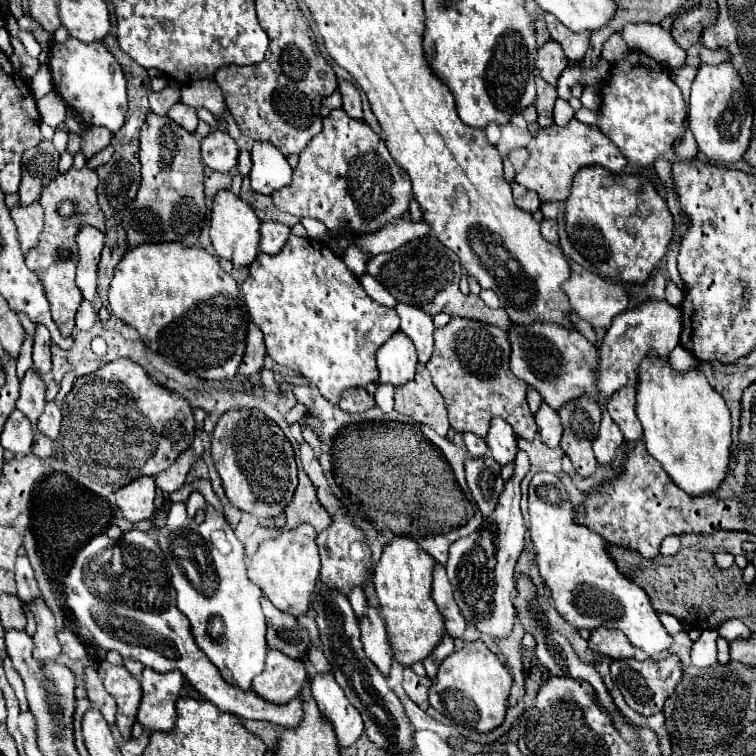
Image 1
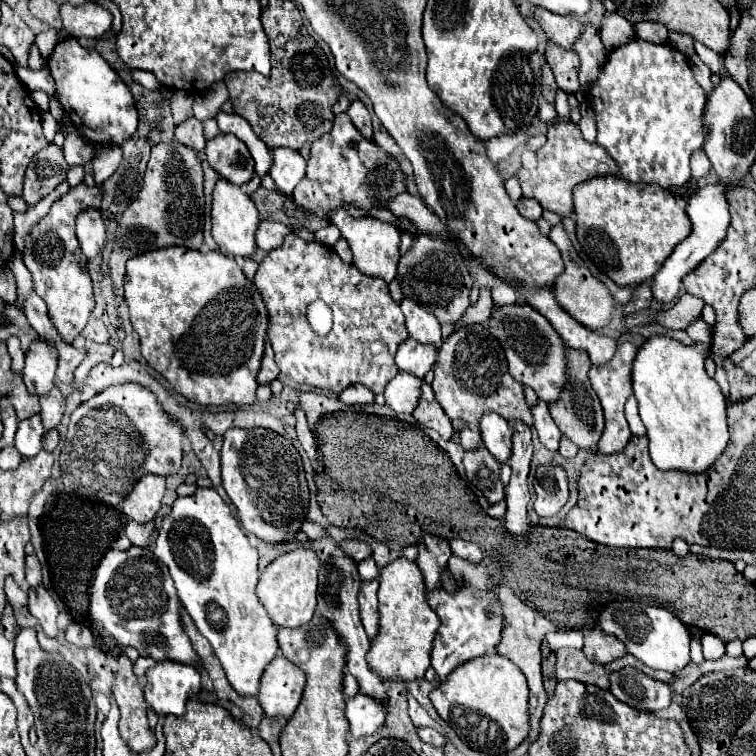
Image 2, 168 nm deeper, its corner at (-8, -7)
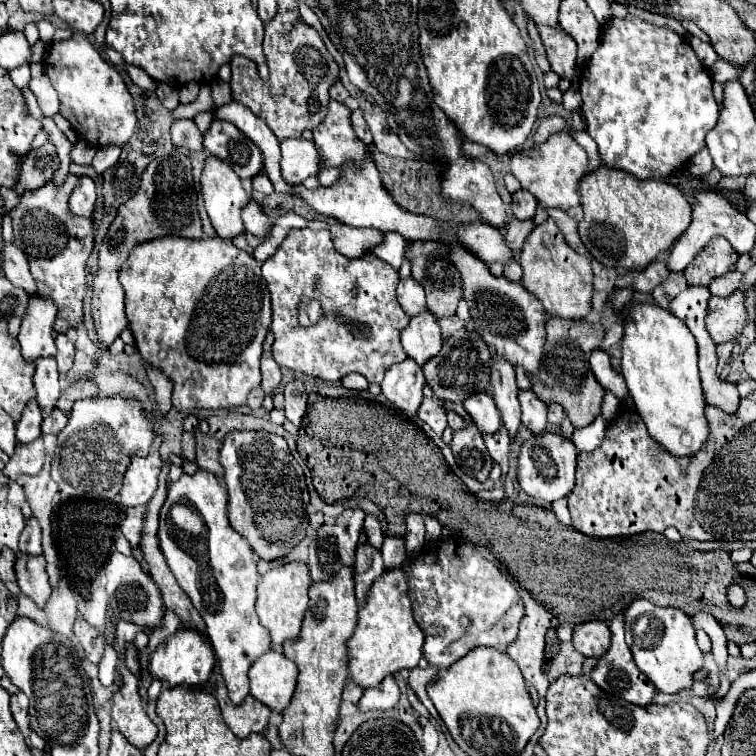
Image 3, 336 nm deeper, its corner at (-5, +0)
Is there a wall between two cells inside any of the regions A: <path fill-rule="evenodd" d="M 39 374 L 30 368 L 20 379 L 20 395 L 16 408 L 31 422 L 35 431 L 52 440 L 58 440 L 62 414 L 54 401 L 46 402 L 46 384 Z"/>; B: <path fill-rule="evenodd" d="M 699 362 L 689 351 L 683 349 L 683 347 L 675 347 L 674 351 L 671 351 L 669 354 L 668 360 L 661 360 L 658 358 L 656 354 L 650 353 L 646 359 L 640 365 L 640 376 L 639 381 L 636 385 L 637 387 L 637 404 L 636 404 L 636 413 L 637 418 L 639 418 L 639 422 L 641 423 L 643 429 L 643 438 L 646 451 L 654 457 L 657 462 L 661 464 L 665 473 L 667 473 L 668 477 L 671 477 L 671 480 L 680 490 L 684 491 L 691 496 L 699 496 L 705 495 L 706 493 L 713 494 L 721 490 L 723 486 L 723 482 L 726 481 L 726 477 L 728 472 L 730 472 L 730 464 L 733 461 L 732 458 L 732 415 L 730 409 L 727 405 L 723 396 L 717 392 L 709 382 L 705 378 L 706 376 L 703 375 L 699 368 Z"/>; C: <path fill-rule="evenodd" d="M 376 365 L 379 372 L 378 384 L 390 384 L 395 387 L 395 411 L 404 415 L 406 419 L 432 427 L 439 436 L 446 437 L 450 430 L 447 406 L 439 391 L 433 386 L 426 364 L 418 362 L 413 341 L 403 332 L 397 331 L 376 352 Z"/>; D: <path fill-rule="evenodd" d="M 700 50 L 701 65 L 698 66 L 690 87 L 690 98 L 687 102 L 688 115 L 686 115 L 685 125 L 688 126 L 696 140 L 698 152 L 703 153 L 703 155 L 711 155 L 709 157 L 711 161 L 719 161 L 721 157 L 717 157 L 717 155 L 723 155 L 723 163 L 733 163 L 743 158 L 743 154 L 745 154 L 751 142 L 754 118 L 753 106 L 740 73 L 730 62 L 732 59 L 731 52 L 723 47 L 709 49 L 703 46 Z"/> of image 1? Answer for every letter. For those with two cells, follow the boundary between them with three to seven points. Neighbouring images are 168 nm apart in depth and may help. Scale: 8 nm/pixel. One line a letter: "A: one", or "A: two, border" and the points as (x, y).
A: two, border (46, 402), (41, 415), (34, 427)
B: two, border (668, 360), (667, 363), (677, 372), (687, 372), (692, 368), (697, 368)
C: two, border (418, 362), (411, 379), (395, 388)
D: two, border (729, 62), (715, 63), (701, 64)

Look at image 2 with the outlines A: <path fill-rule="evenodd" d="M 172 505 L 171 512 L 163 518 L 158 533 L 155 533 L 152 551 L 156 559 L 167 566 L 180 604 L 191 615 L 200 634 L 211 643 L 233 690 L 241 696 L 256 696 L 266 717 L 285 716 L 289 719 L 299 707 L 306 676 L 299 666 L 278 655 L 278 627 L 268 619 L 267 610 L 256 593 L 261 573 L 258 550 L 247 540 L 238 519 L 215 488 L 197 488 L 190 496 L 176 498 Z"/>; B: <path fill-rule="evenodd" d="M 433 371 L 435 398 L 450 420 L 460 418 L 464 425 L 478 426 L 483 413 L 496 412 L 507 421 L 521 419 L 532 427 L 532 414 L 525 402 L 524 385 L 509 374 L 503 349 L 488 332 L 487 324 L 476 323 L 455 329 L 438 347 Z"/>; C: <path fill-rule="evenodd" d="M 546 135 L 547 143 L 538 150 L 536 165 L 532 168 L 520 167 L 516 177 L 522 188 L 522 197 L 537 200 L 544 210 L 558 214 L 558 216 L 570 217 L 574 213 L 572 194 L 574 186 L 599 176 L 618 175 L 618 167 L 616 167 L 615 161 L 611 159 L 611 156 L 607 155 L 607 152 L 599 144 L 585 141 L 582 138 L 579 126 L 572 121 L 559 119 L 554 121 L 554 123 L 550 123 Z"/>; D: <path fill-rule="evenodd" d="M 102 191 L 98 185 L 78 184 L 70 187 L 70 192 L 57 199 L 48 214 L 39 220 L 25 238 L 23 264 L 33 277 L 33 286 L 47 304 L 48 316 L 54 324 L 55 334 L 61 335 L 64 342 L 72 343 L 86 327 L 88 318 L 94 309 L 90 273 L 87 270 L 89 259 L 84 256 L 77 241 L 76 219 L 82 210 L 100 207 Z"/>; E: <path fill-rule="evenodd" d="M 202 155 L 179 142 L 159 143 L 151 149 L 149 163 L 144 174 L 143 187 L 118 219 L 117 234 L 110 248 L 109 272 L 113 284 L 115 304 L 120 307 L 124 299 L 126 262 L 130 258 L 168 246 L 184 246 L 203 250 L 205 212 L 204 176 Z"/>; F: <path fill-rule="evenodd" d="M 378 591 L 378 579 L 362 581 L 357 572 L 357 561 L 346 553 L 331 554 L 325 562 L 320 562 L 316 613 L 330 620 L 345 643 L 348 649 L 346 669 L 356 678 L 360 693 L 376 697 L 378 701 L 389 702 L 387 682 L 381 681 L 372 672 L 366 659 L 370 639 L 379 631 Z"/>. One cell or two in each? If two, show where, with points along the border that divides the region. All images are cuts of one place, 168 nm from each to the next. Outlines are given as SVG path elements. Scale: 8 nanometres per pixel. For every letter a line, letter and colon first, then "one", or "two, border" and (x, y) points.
A: two, border (277, 654), (266, 665), (260, 675), (256, 695)
B: one
C: one
D: one
E: one
F: two, border (362, 581), (359, 584), (357, 593), (359, 617), (364, 632), (370, 638)

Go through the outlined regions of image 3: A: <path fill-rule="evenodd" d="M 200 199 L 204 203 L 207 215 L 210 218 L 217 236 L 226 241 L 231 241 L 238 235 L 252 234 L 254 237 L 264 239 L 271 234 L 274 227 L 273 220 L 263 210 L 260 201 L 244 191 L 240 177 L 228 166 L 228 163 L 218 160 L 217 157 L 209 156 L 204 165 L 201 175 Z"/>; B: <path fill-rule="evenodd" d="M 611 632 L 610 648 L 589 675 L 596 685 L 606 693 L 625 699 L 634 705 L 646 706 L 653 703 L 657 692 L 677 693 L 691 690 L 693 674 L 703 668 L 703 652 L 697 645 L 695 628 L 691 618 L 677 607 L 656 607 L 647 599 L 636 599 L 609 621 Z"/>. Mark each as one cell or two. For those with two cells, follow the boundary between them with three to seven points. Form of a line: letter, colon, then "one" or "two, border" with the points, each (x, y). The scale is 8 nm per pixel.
A: two, border (253, 198), (243, 207), (240, 214), (245, 232)
B: two, border (622, 613), (624, 640), (627, 647), (636, 666), (657, 691)

